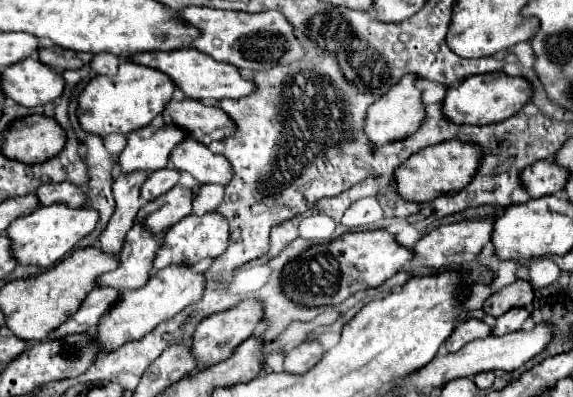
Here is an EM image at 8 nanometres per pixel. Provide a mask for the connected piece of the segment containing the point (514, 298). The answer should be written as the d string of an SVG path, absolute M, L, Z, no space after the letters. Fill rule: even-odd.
M516 280L498 292L494 292L486 302L484 302L484 312L498 318L510 308L526 308L534 300L534 290L526 280Z

